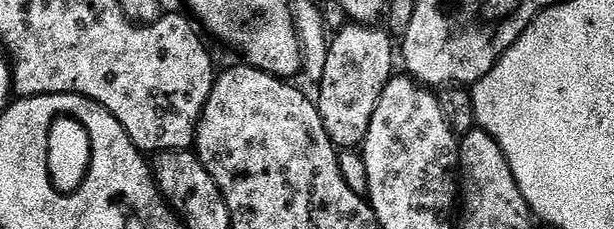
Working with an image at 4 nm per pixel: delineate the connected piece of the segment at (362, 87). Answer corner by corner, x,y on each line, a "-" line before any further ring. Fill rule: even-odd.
347,25
331,39
334,40
322,63
322,84
316,94
318,112
335,148
354,149
366,138
372,113
376,113
376,105
395,74
396,47
390,44
391,36
378,25

